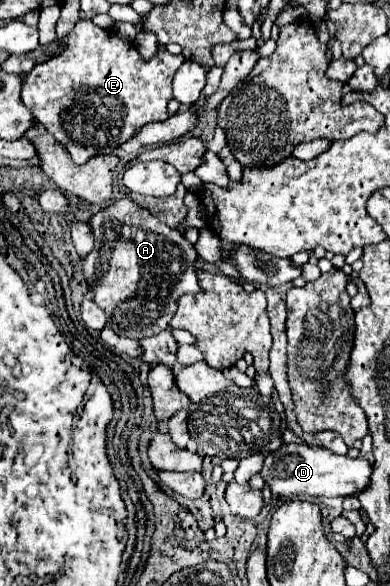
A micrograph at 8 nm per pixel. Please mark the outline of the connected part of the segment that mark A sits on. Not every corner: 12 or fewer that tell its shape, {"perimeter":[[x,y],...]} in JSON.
{"perimeter":[[132,198],[92,216],[84,276],[108,328],[168,330],[194,246]]}

